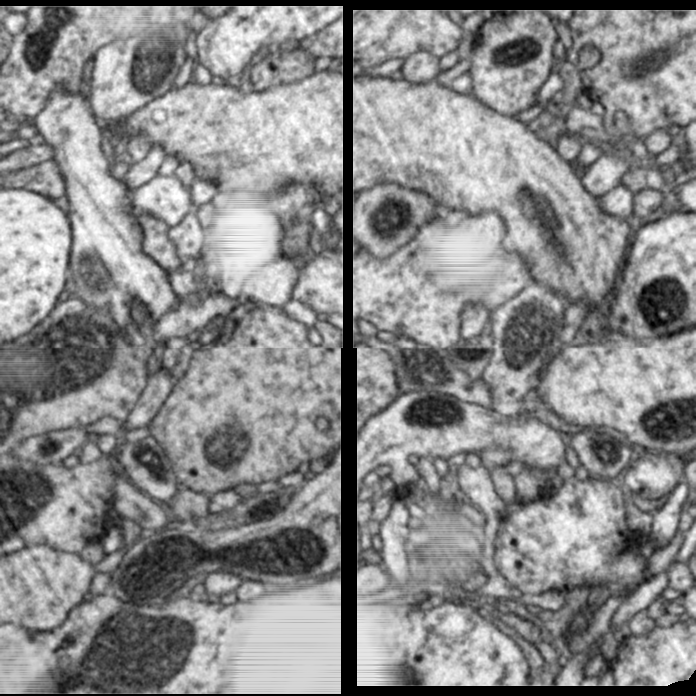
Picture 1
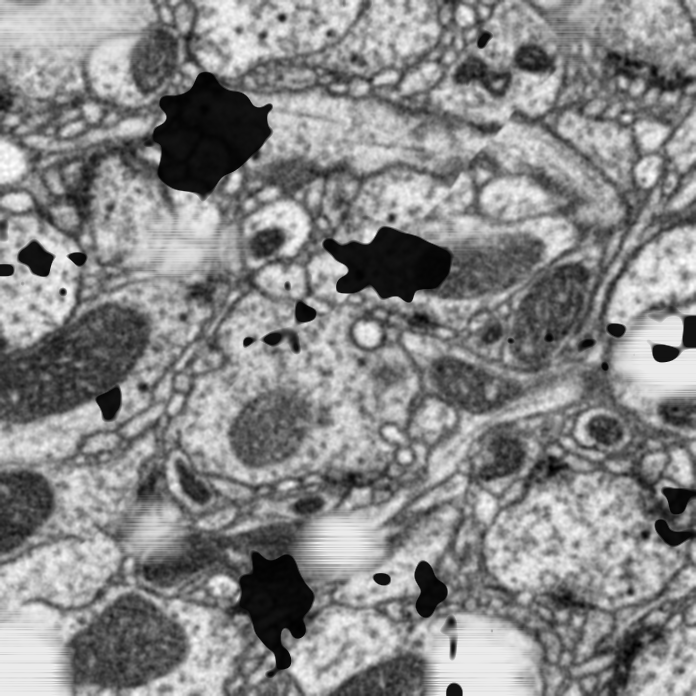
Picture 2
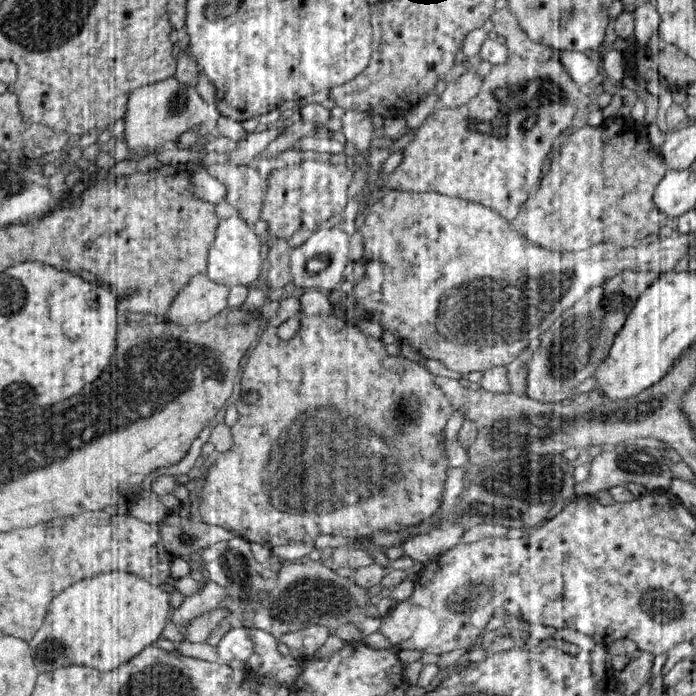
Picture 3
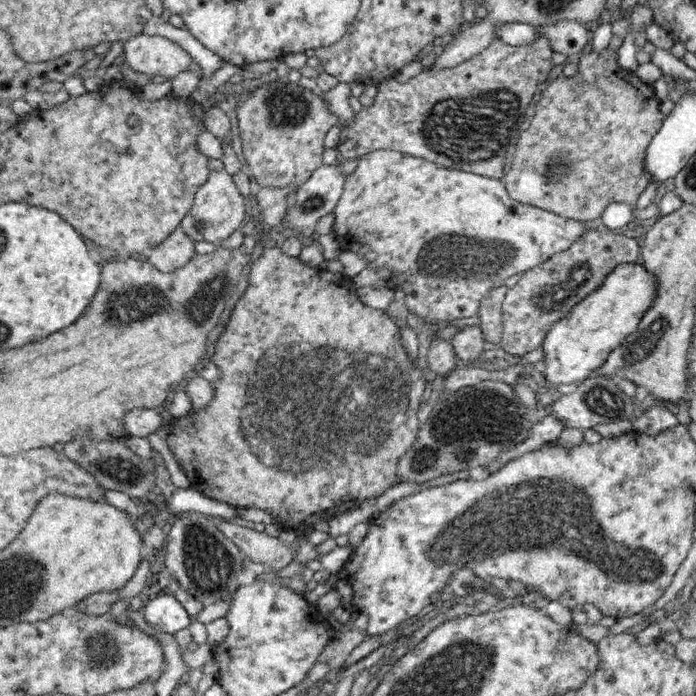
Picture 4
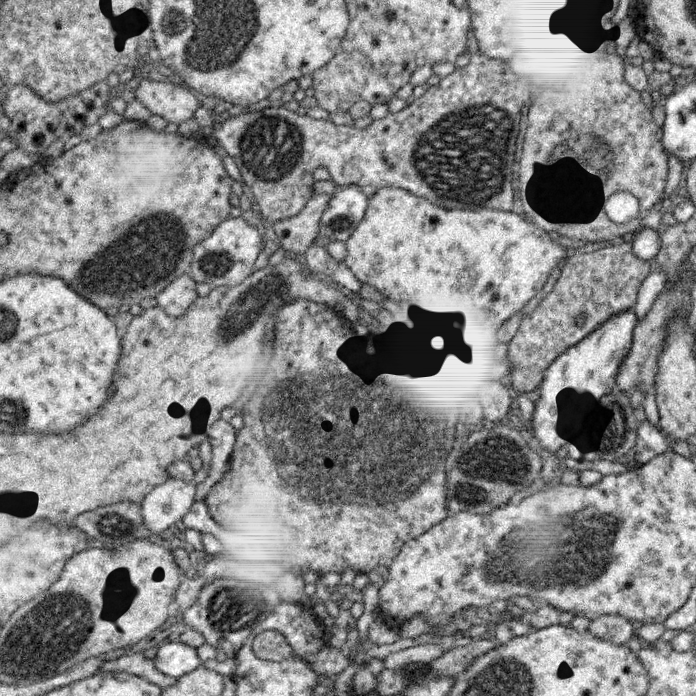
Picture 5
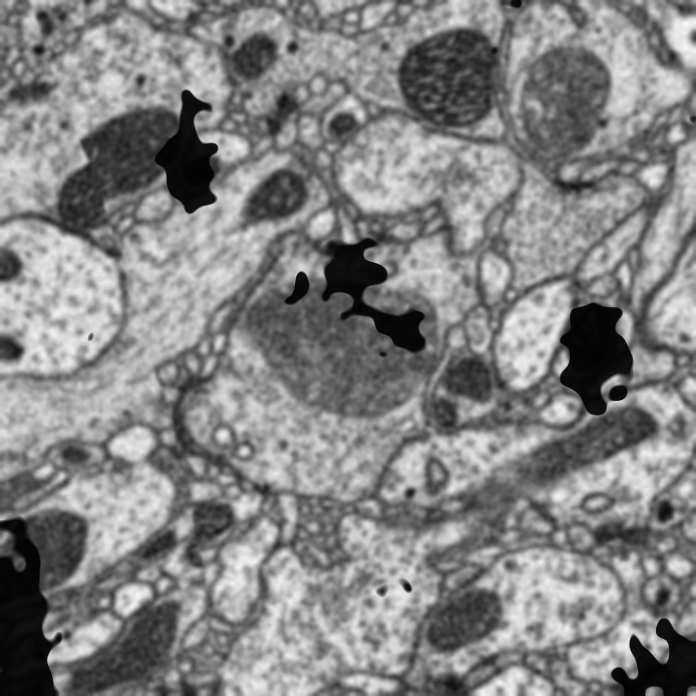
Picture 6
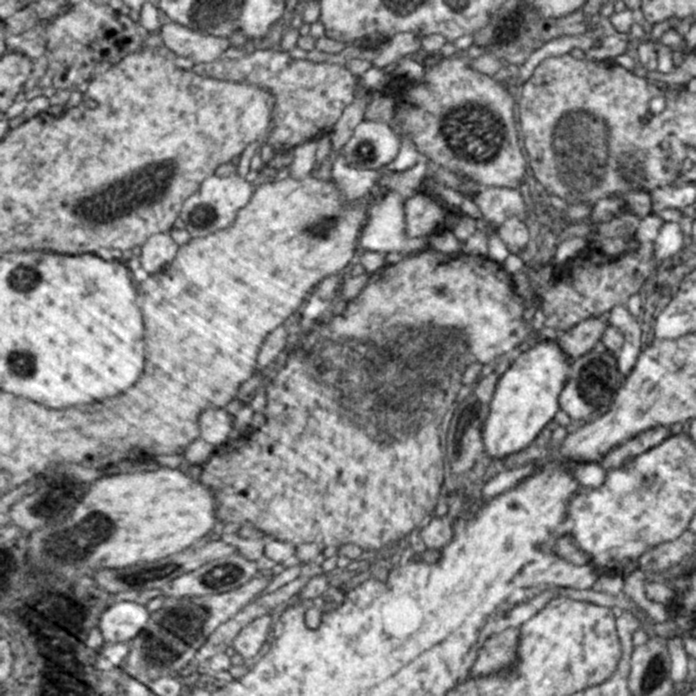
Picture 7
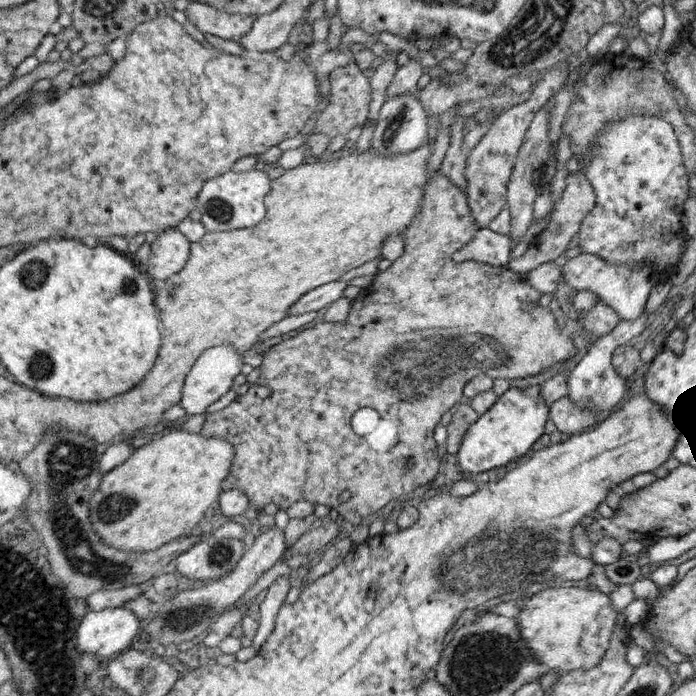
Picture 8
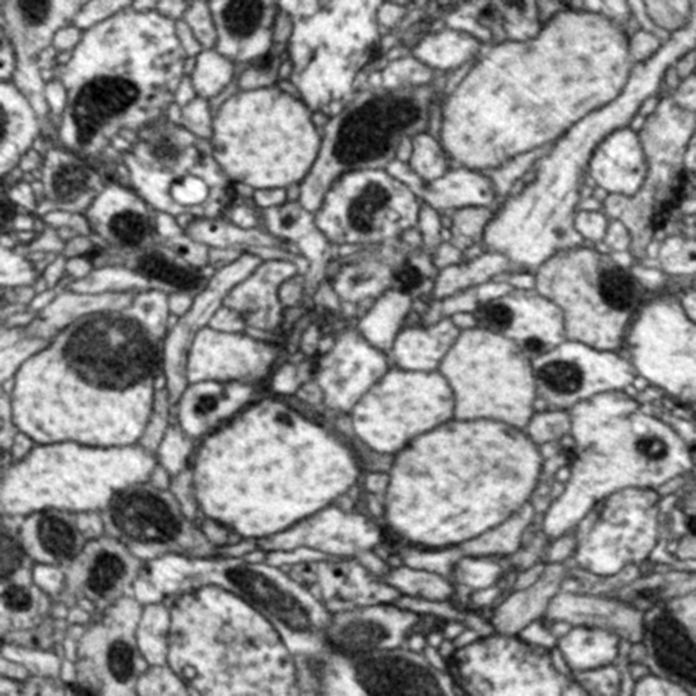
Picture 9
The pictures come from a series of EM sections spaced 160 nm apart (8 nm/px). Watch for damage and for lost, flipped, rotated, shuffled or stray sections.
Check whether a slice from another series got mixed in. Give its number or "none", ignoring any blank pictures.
9

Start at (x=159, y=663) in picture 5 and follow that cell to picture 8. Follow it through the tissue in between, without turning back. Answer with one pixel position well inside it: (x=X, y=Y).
(x=107, y=633)

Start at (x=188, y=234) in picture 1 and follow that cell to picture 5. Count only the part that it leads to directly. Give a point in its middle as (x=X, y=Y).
(x=174, y=300)

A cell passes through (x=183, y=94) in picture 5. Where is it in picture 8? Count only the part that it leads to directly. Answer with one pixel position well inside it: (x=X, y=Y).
(x=209, y=21)

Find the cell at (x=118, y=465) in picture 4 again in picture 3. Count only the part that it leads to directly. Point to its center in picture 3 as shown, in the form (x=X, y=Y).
(x=180, y=537)

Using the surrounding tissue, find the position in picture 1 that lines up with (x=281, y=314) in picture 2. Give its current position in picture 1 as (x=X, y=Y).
(x=276, y=306)

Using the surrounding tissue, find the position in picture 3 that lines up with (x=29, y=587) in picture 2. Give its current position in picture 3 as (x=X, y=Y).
(x=76, y=633)

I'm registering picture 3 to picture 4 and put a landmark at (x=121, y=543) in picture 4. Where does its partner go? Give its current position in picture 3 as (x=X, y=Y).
(x=163, y=596)

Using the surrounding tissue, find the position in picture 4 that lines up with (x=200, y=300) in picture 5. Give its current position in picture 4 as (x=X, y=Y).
(x=192, y=256)

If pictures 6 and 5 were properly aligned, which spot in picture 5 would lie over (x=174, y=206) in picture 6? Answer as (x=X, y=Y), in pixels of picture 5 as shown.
(x=193, y=296)

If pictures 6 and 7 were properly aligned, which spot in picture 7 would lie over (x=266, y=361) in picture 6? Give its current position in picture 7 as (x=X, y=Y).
(x=300, y=417)

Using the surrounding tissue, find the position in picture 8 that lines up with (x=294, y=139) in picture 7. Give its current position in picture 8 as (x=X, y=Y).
(x=315, y=139)

